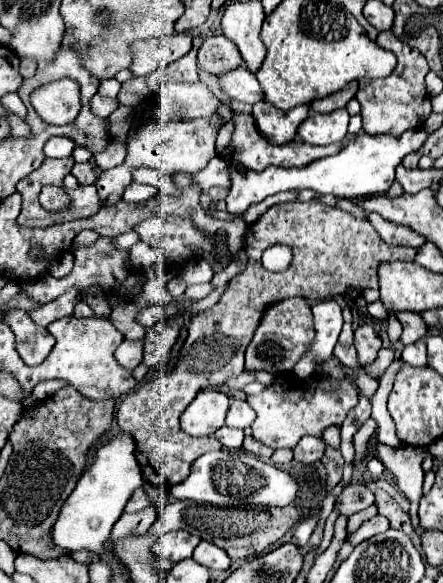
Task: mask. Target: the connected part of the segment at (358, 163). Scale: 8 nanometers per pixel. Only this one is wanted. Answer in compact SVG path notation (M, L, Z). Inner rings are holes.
M423 128L407 130L401 136L391 134L359 134L355 136L339 154L311 162L307 168L265 168L263 172L251 172L239 166L231 166L231 192L225 198L227 200L227 212L229 214L243 214L251 204L263 202L267 196L285 192L285 190L303 190L311 188L317 194L333 194L337 198L363 198L373 194L385 194L393 180L395 180L395 168L401 164L401 160L417 152L427 140L427 132Z

